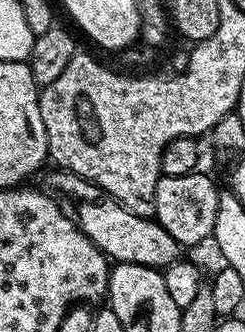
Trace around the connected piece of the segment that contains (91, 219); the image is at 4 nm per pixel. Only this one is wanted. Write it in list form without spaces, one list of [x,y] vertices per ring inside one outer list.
[[[54,169],[47,177],[46,183],[45,186],[55,196],[63,200],[78,199],[78,215],[76,214],[78,228],[105,253],[107,259],[115,264],[135,263],[165,269],[171,263],[178,262],[180,258],[178,242],[168,235],[167,229],[162,228],[154,217],[133,215],[124,204],[107,197],[92,181],[71,171]]]

